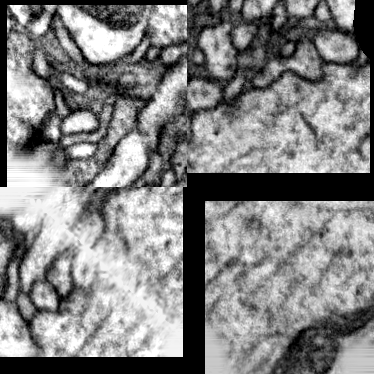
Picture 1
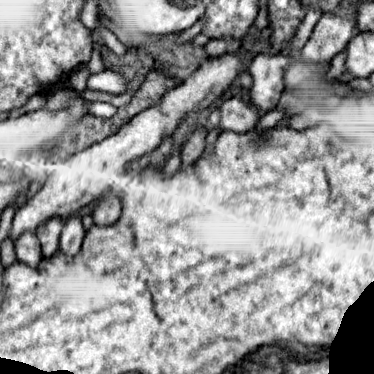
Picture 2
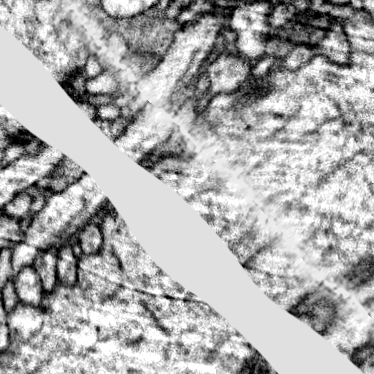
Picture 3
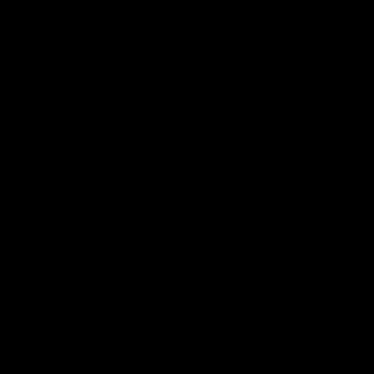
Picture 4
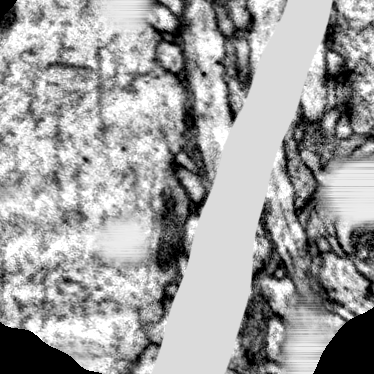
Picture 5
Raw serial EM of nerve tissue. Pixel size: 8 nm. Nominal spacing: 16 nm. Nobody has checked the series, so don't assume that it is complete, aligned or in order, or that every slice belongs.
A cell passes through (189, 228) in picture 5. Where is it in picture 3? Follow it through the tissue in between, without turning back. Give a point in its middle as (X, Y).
(229, 74)

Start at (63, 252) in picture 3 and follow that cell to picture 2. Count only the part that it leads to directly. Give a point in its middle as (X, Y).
(73, 233)

